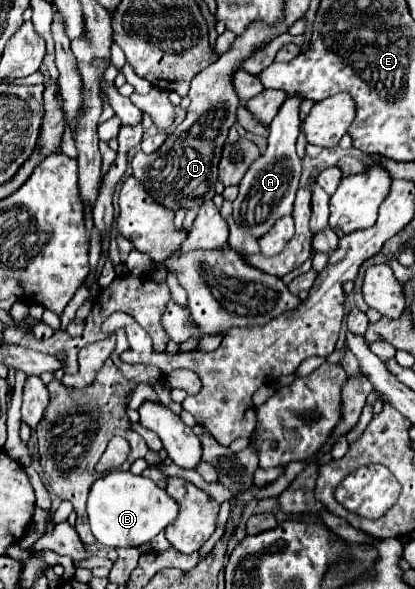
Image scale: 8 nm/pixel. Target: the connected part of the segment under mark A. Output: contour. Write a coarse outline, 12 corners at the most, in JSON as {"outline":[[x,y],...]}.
{"outline":[[301,96],[271,122],[267,152],[233,202],[255,238],[293,214],[301,178]]}

